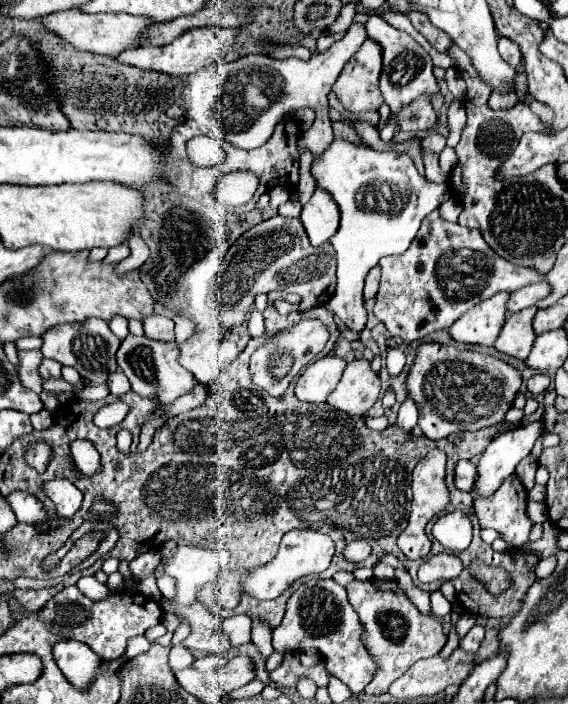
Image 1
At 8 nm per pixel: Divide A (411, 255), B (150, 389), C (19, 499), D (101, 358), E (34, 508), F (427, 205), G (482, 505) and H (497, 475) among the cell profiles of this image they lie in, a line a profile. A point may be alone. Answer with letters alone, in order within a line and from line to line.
A
B
C E
D
F
G
H

